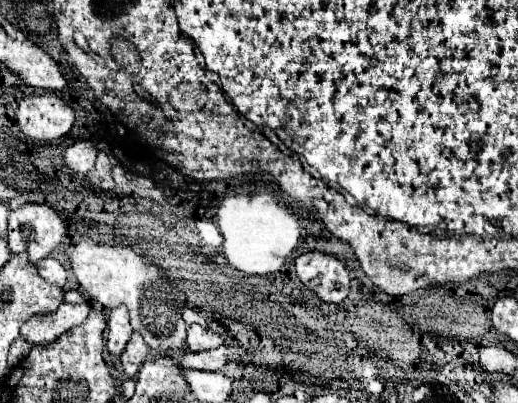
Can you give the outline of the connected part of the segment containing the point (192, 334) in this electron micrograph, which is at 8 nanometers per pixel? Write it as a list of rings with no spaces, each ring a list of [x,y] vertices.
[[[191,325],[189,327],[189,333],[187,333],[187,347],[191,351],[203,351],[203,349],[215,349],[219,345],[225,343],[225,337],[211,331],[211,329],[205,329],[201,325]]]

